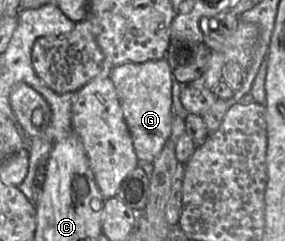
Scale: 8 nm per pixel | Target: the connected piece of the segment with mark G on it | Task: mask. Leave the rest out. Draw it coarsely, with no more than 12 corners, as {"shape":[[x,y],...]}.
{"shape":[[167,59],[110,73],[133,147],[153,162],[170,139]]}

